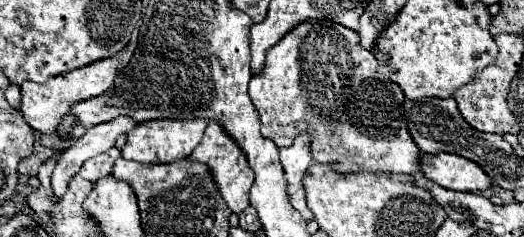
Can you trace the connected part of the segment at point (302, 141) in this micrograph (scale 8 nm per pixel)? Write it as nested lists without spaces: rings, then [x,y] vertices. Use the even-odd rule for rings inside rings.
[[[301,133],[301,137],[297,137],[291,147],[279,149],[281,151],[281,163],[285,169],[285,177],[287,177],[287,191],[289,191],[291,203],[303,215],[305,221],[313,219],[313,213],[309,213],[309,209],[305,205],[305,189],[303,189],[305,171],[307,171],[309,163],[313,161],[309,141],[311,141],[309,133]]]

